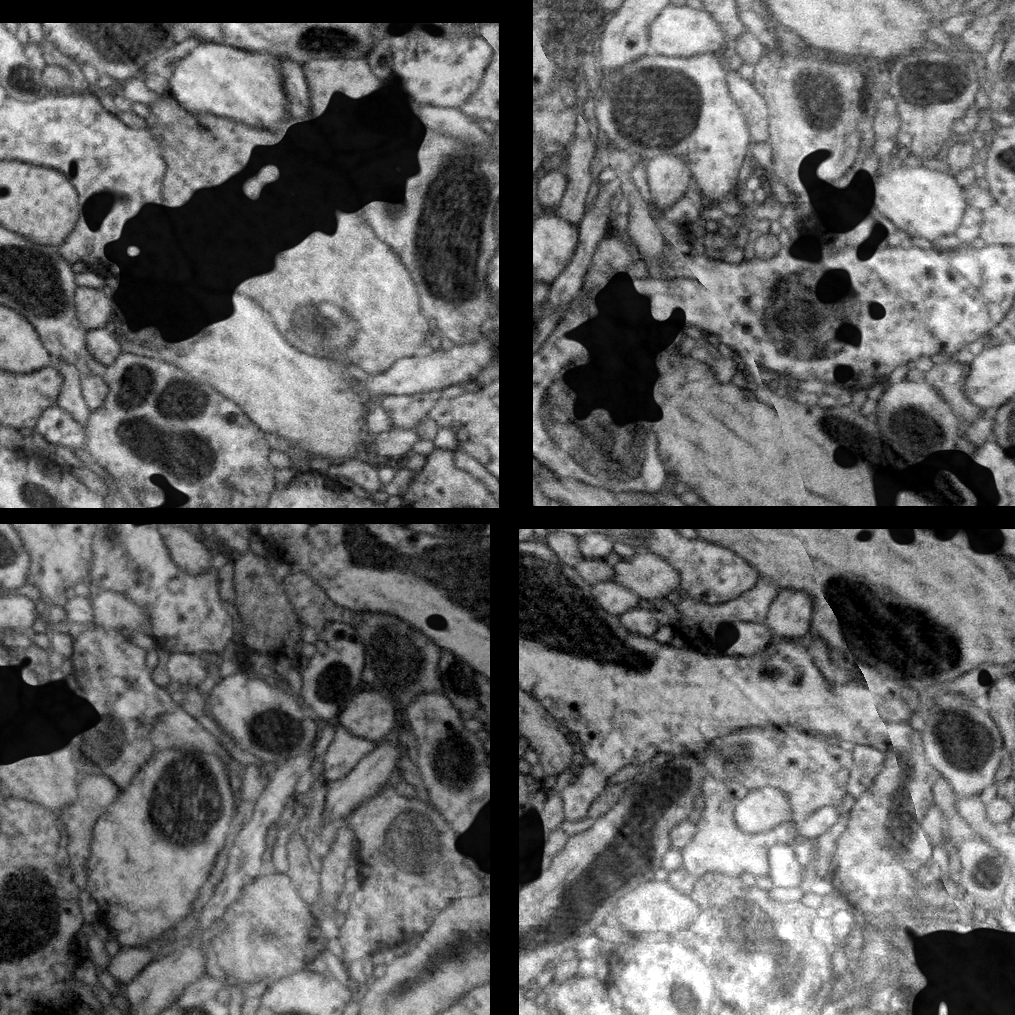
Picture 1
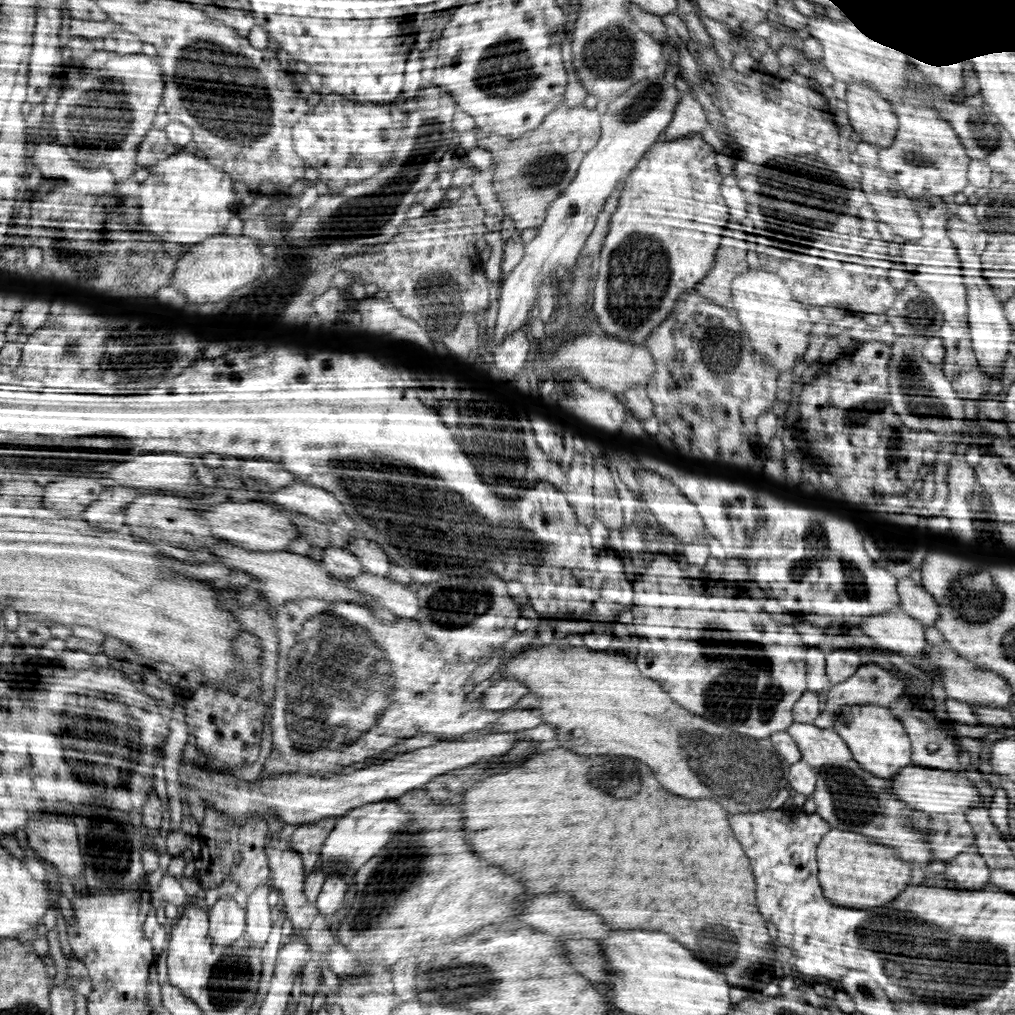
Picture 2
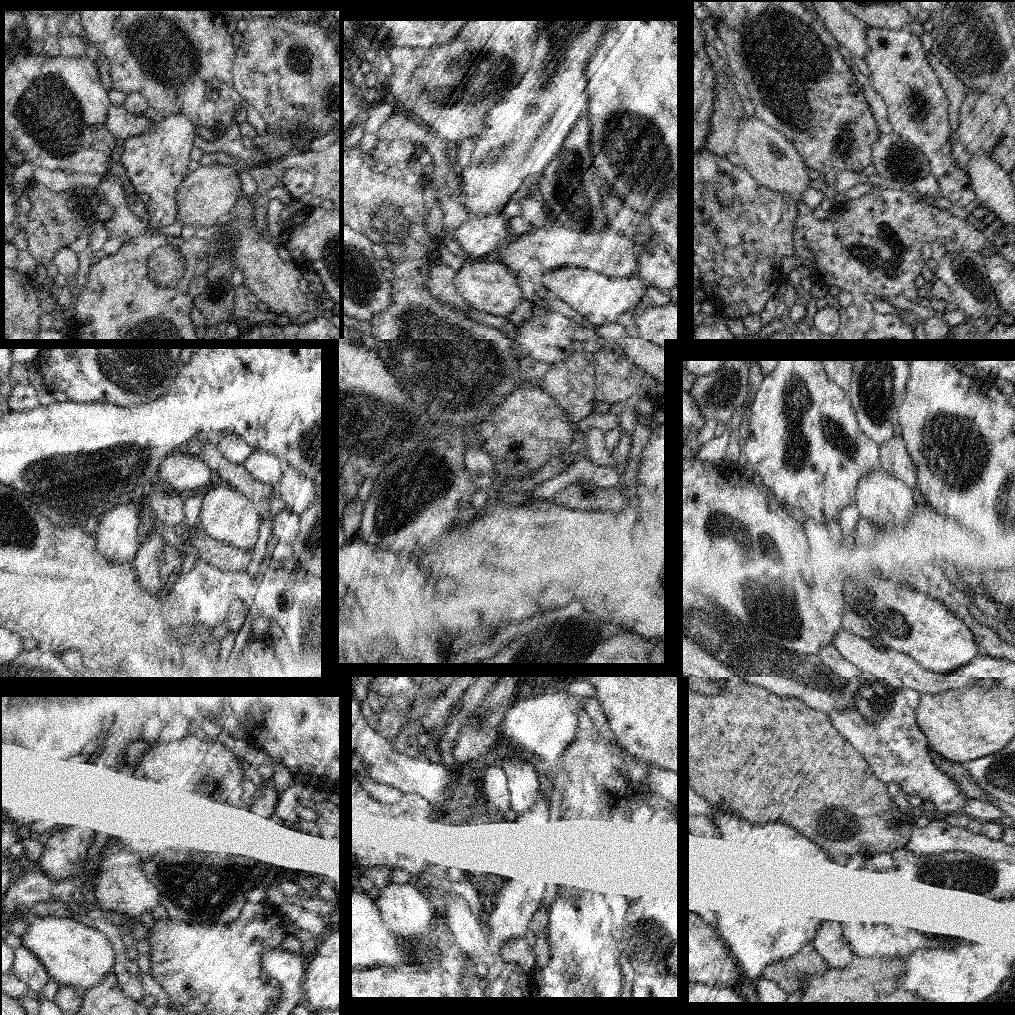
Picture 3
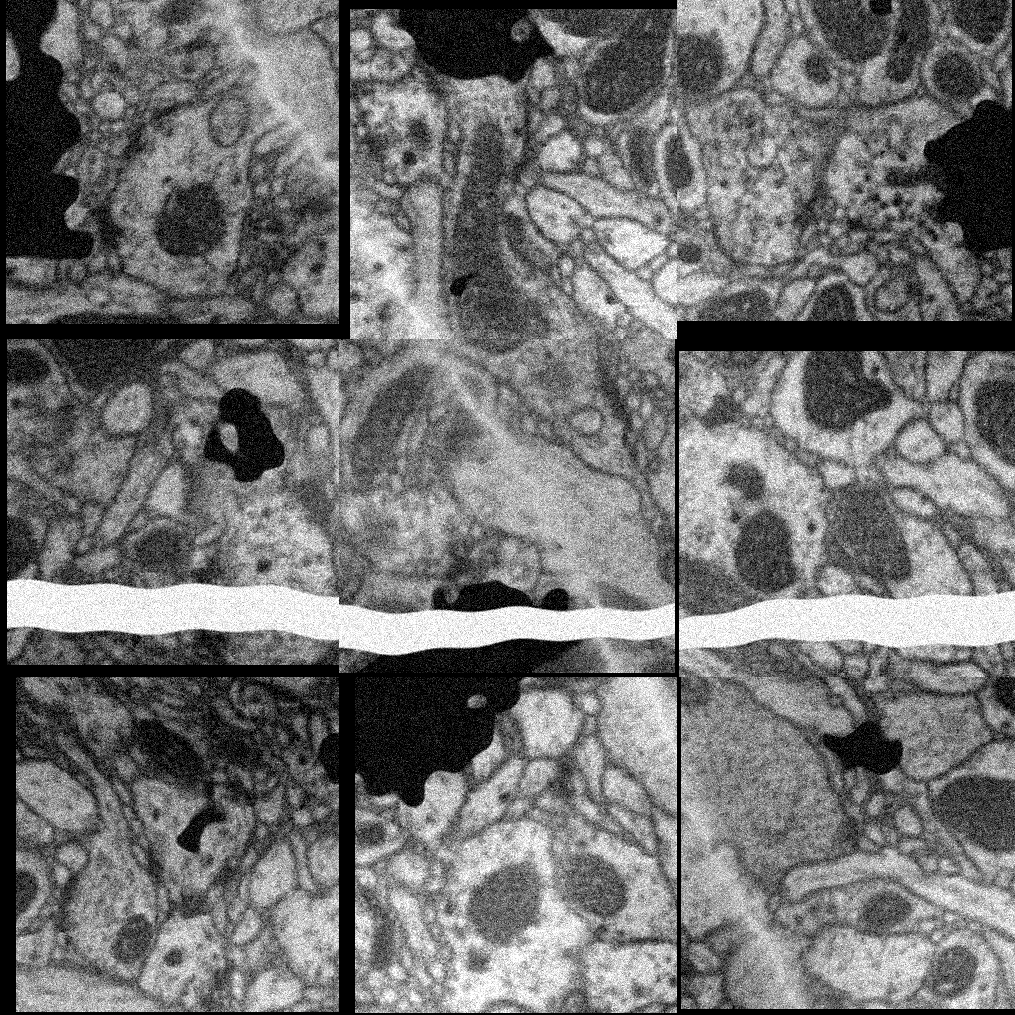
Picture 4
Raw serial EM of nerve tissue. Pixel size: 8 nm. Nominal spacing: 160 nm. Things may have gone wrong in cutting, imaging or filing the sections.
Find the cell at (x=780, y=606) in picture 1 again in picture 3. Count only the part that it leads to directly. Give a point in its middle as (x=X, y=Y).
(x=119, y=537)

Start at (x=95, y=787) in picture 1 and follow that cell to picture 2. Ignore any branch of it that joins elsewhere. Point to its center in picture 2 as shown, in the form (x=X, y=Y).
(x=730, y=260)

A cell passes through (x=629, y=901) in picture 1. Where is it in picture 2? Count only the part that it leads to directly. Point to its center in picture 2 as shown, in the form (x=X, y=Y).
(x=212, y=271)

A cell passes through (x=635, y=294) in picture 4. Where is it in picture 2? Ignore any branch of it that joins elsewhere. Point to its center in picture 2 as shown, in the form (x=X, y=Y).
(x=672, y=511)

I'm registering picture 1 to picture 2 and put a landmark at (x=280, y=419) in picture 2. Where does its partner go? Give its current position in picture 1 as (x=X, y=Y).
(x=630, y=681)

